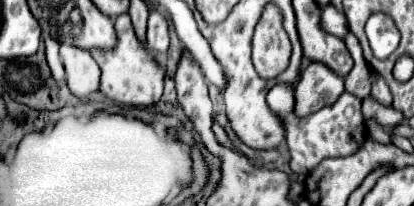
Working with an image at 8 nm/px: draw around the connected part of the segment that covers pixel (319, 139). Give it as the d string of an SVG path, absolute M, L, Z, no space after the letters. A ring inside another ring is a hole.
M281 82L267 92L267 104L281 118L281 124L285 128L285 140L291 152L291 170L295 176L301 176L301 174L307 176L325 158L353 154L353 150L359 150L363 146L363 140L367 138L361 100L349 92L345 92L335 104L325 106L305 118L299 118L293 112L295 86Z

